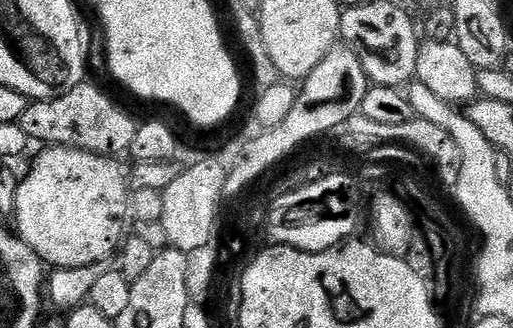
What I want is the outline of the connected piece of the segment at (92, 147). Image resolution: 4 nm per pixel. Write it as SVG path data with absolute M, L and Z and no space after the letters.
M92 81L79 84L58 99L38 99L30 102L20 125L29 141L38 139L41 145L73 147L77 151L90 151L92 155L121 157L129 150L139 126L119 104L108 99Z

